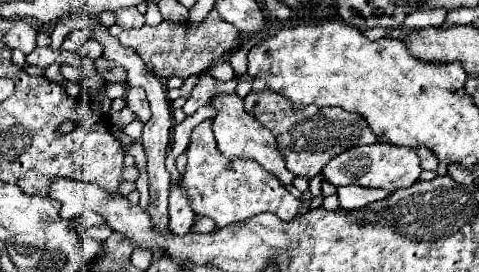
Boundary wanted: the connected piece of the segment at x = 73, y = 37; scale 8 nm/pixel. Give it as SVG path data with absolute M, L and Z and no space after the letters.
M78 29L78 31L70 31L64 39L64 49L66 51L76 51L84 41L90 39L90 31L88 29Z

